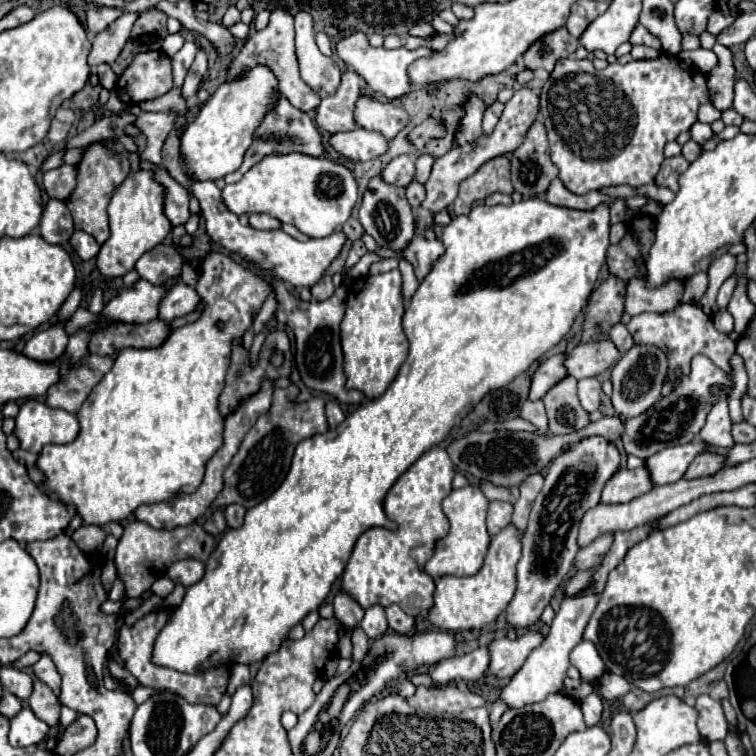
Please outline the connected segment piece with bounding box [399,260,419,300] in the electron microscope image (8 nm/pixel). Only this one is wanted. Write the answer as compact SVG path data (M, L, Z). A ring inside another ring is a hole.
M401 260L401 262L399 262L399 270L401 270L401 274L403 274L403 296L405 296L405 300L409 300L409 298L415 294L417 286L419 286L419 280L415 278L413 268L409 266L409 262Z

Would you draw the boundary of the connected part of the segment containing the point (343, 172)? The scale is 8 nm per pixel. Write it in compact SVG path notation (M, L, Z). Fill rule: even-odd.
M271 154L271 156L265 156L239 182L227 184L221 194L223 194L223 202L227 204L227 208L231 212L235 212L237 216L251 214L251 212L269 214L283 224L293 224L295 228L299 228L309 238L325 238L325 236L333 234L337 228L341 228L347 222L347 218L351 216L351 210L359 198L357 182L345 166L335 164L329 158L313 158L313 156L305 156L305 154L287 154L287 156Z

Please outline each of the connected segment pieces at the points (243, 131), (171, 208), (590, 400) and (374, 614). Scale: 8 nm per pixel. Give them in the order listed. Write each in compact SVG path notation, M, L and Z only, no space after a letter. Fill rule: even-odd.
M265 66L251 68L237 82L223 82L217 92L211 94L195 122L181 134L181 166L193 180L219 180L229 172L235 172L251 144L255 128L261 124L269 108L273 108L273 96L279 94L277 78Z
M147 160L139 162L143 170L153 172L153 178L165 188L165 216L173 226L185 224L189 220L189 194L183 186L179 186L167 172L163 172L161 166L149 164Z
M585 378L579 382L579 400L587 412L595 412L601 404L601 384L597 378Z
M375 604L375 606L367 608L367 610L365 610L363 620L359 622L359 626L363 628L363 632L365 632L371 640L381 638L381 636L389 630L387 620L385 620L385 608L383 608L383 606L379 606L379 604Z

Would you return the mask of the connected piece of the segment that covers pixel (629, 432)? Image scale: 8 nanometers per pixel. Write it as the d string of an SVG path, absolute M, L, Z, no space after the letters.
M701 354L693 356L691 372L685 374L667 396L659 398L641 416L625 420L625 430L621 436L625 452L641 460L647 460L669 446L679 446L695 440L699 436L699 430L705 426L705 418L707 418L707 388L713 388L713 386L733 388L735 384L733 384L733 378L721 368L717 368L707 356L701 356Z

